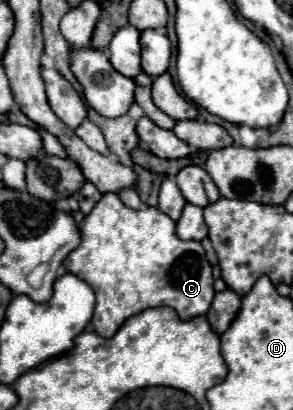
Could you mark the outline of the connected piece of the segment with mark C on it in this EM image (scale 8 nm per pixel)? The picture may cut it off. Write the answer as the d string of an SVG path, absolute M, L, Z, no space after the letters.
M106 193L98 205L86 215L84 225L80 227L82 243L64 259L64 267L82 277L96 295L96 309L92 317L92 325L98 335L112 337L118 327L132 315L148 309L148 307L160 307L170 305L178 311L182 319L192 319L198 315L204 315L212 303L214 297L214 279L212 279L212 267L206 259L204 247L200 241L182 241L176 235L176 223L164 215L158 207L142 207L142 209L130 209L126 207L116 193Z

